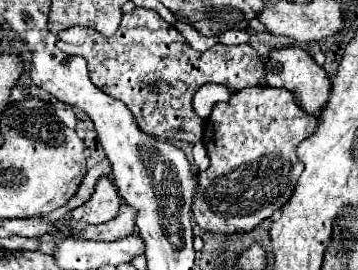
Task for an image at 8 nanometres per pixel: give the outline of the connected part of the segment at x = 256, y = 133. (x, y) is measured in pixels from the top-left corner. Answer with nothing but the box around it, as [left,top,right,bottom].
[193,87,317,233]

